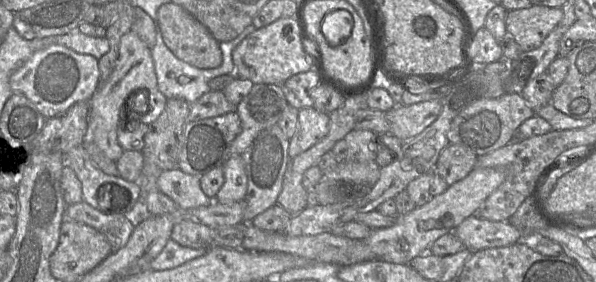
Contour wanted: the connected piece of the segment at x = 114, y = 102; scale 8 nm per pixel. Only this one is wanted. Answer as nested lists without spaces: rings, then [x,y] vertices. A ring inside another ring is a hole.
[[[130,30],[120,39],[118,58],[111,75],[105,83],[99,85],[89,100],[88,139],[94,142],[112,161],[116,162],[124,151],[117,140],[117,127],[120,120],[126,119],[127,110],[134,104],[133,100],[138,99],[140,91],[155,89],[158,89],[158,83],[151,50],[136,33]]]

